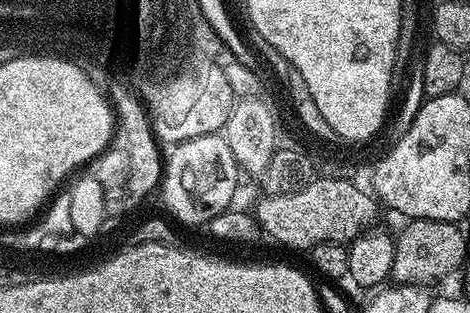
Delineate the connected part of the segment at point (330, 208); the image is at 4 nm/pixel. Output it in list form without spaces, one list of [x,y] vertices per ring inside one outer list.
[[[318,183],[308,192],[290,192],[286,199],[259,199],[256,220],[263,233],[267,232],[278,244],[286,248],[309,250],[317,244],[345,244],[358,239],[377,216],[378,206],[373,200],[363,196],[362,191],[345,183]]]

